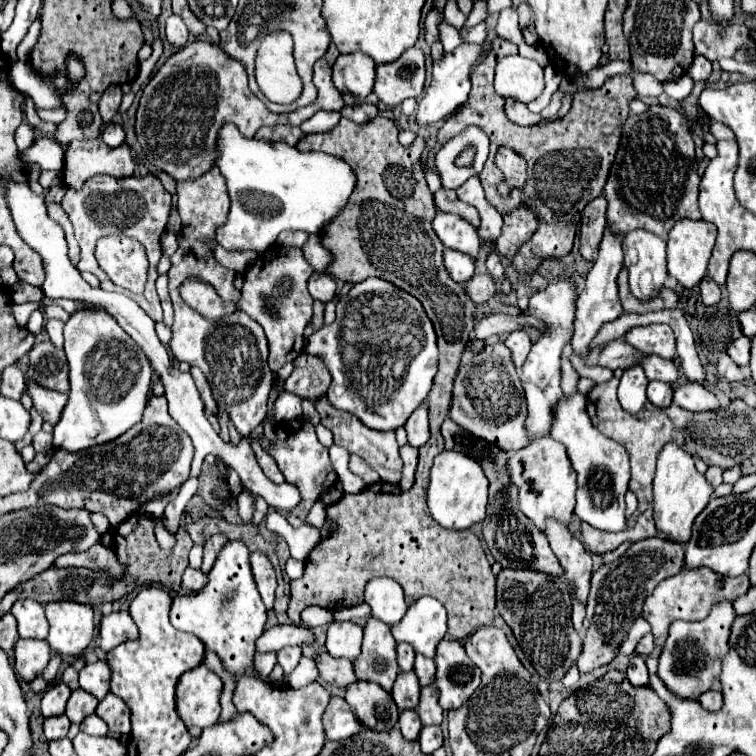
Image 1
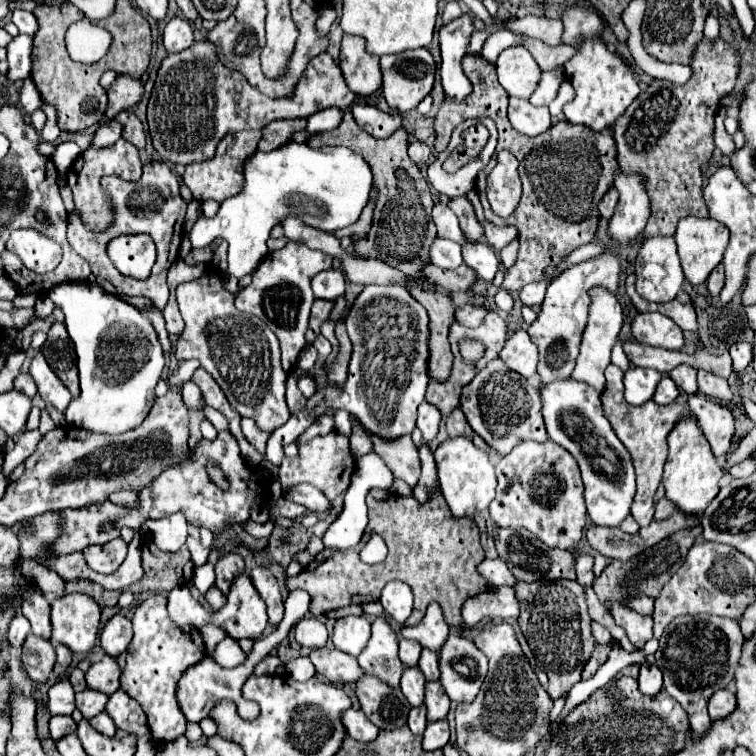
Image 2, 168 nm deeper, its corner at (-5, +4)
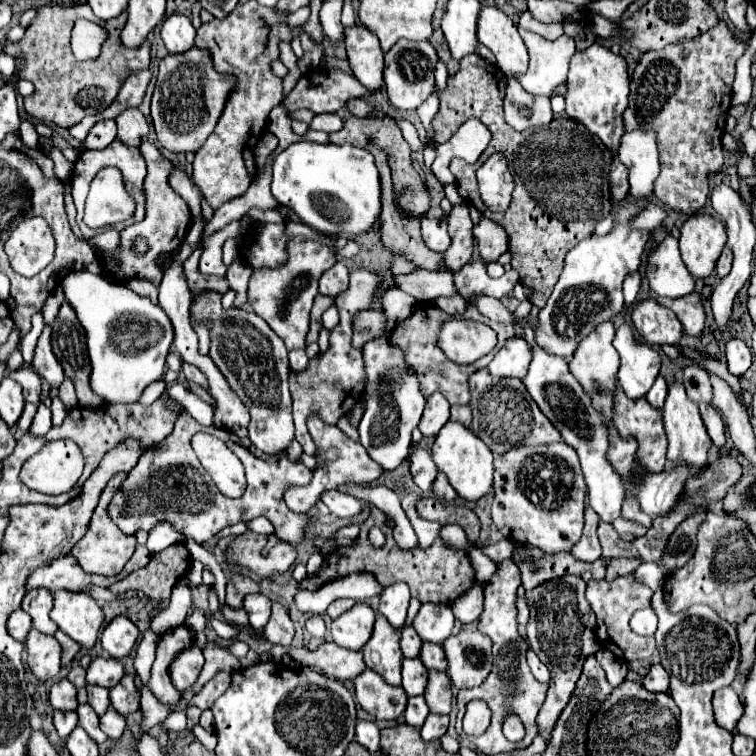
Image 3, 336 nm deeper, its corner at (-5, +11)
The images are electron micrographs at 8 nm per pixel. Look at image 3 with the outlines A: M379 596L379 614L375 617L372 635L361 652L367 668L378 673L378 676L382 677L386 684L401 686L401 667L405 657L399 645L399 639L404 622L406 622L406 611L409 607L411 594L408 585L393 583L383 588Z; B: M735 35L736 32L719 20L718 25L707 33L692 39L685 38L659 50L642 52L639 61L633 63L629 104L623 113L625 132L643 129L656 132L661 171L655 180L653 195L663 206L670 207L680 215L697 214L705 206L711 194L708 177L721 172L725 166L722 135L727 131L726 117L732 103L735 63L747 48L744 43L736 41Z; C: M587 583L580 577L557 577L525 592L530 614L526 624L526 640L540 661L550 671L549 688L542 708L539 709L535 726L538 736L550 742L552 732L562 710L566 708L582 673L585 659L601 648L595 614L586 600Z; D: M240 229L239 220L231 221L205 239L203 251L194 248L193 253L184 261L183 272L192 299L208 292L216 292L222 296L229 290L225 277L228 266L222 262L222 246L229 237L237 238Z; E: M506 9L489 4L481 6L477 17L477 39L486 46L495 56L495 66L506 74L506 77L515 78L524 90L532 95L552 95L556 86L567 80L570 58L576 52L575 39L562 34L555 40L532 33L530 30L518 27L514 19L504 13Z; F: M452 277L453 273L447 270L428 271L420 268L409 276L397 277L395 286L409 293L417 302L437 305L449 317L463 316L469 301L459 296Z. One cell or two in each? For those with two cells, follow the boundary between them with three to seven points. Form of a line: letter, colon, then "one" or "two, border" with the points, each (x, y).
A: two, border (379, 614), (390, 623), (400, 630)
B: one
C: one
D: two, border (202, 251), (198, 261), (198, 270), (204, 274), (224, 276)
E: two, border (518, 27), (517, 31), (521, 36), (528, 55), (528, 63), (526, 69), (514, 77)
F: two, border (457, 293), (438, 296), (432, 302)

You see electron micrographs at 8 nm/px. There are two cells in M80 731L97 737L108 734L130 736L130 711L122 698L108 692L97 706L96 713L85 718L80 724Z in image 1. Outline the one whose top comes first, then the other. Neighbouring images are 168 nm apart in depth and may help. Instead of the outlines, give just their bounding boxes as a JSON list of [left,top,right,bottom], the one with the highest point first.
[[96,692,131,736],[80,713,109,737]]

